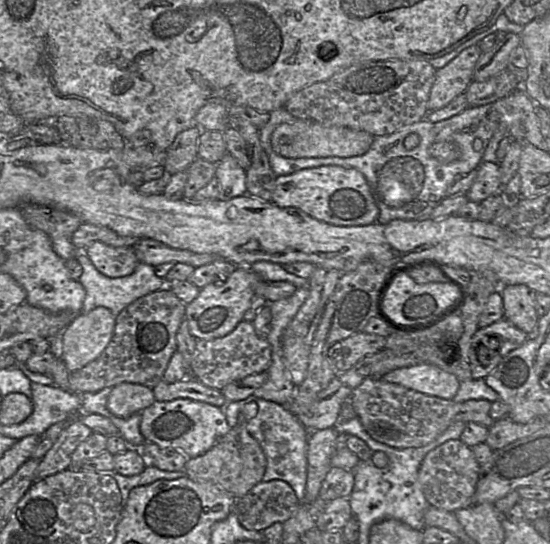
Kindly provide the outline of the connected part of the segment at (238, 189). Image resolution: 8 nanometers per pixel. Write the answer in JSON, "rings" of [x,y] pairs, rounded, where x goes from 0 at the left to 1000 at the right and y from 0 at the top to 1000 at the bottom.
{"rings":[[[415,279],[393,301],[391,325],[398,333],[396,368],[415,369],[447,357],[447,313]]]}

